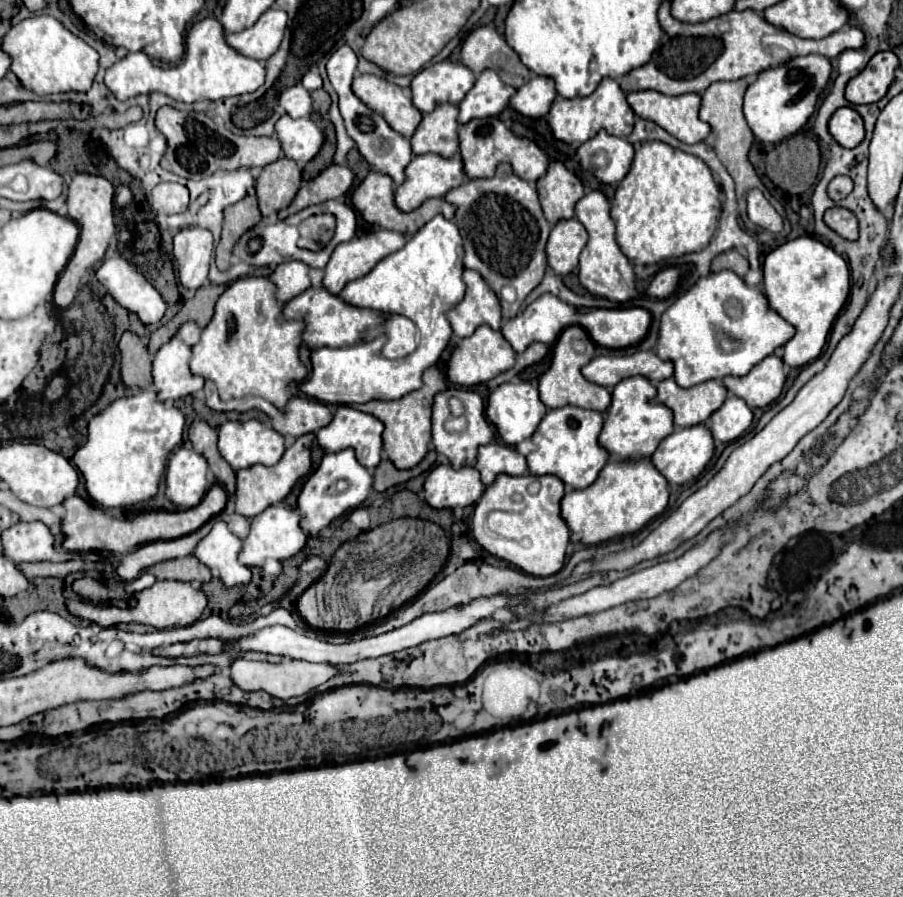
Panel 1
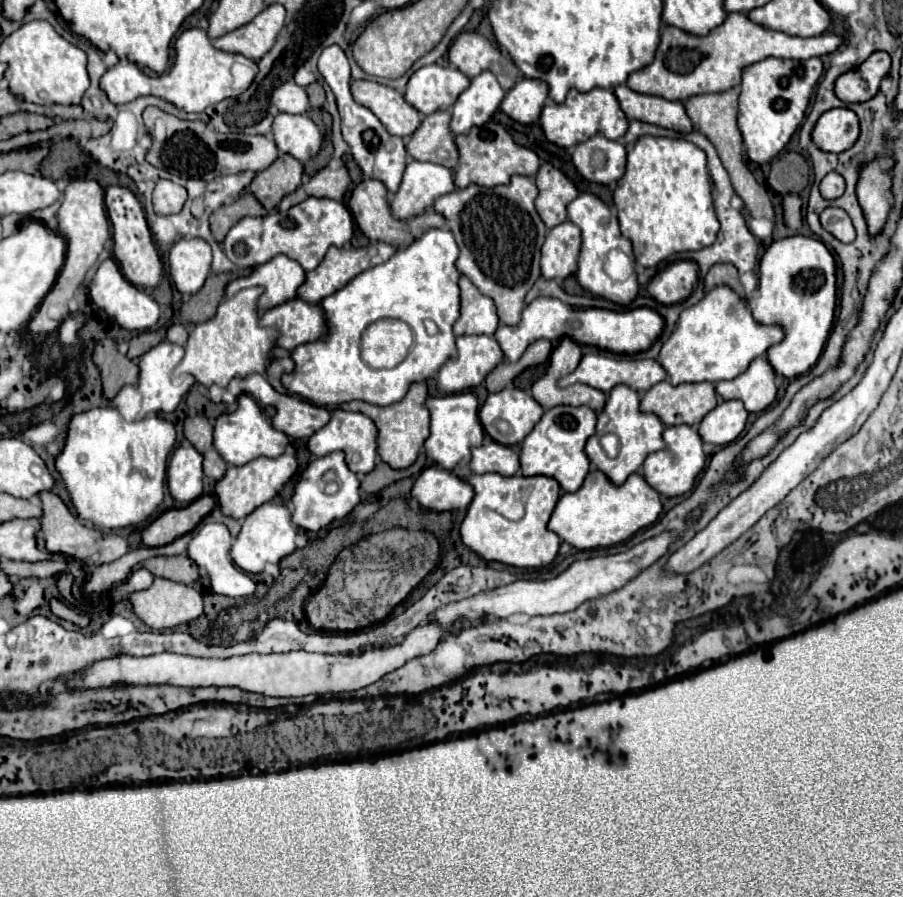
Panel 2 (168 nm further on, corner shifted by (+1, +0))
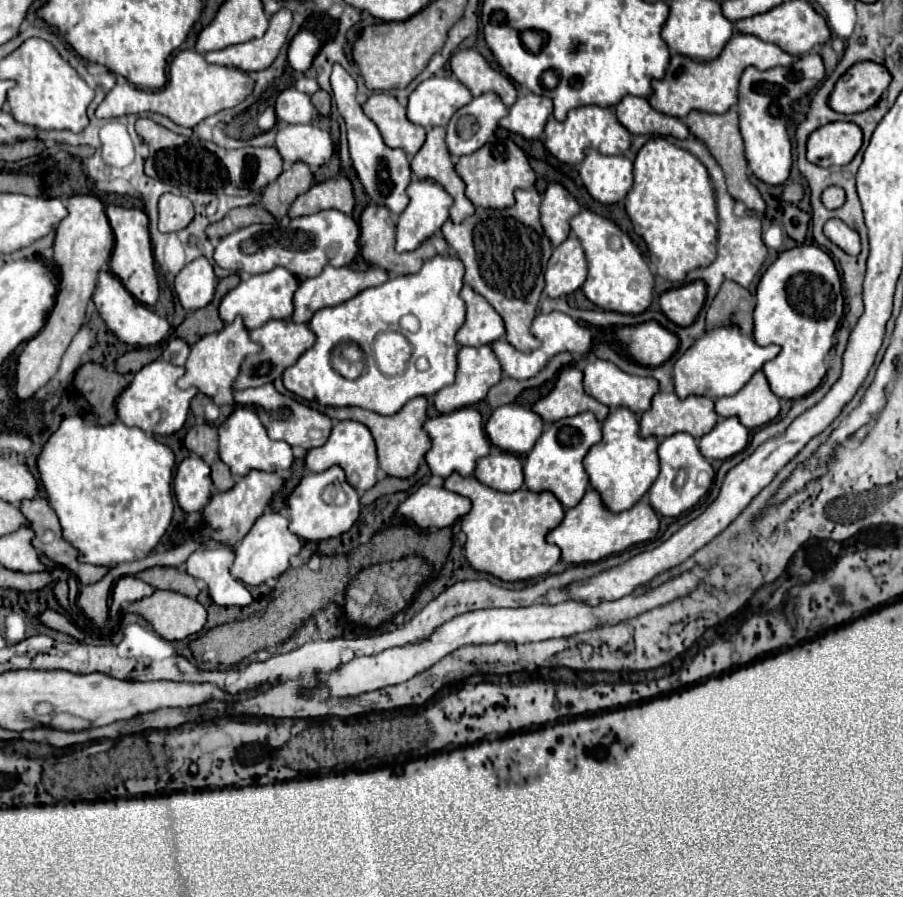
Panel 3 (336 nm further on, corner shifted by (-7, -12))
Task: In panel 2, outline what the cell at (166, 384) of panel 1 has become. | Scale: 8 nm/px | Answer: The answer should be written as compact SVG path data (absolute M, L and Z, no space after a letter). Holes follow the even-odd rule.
M166 340L160 342L158 346L154 346L152 350L148 350L148 354L142 356L142 360L140 360L140 380L136 384L138 392L142 394L142 416L146 416L148 412L172 412L172 410L176 410L180 400L194 386L196 380L184 380L182 384L176 384L172 380L172 370L182 360L182 356L184 356L184 348L178 346L178 344L170 344Z

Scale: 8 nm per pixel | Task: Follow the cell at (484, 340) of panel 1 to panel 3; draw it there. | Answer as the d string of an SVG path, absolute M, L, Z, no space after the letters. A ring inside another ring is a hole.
M462 346L456 354L456 362L458 362L458 370L456 370L456 382L438 390L434 394L434 408L442 414L448 414L452 410L458 410L458 408L466 408L466 406L472 406L472 404L478 404L486 394L488 390L500 382L502 378L502 368L500 368L500 362L498 358L494 356L492 348L490 346L478 346L478 348L472 348L472 346Z

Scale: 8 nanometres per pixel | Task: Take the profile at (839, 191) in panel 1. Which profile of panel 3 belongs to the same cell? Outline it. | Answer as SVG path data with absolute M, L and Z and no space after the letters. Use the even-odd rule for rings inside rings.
M828 186L824 192L822 192L822 204L826 208L840 208L846 200L846 194L842 188L838 186Z

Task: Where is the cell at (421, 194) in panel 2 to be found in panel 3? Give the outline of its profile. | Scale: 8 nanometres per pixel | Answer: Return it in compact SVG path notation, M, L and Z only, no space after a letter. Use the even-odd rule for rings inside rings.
M412 180L406 192L408 192L410 204L400 214L398 224L396 224L396 252L416 250L430 236L440 232L442 224L448 220L448 210L452 206L452 196L442 186L438 186L430 180Z

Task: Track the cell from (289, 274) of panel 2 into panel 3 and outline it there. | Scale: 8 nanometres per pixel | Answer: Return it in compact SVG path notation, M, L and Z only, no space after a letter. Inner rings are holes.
M276 266L270 272L250 276L246 280L242 280L236 288L232 288L222 298L222 302L220 302L220 318L224 320L224 324L232 324L236 316L242 316L246 330L260 328L268 320L286 320L294 312L292 296L296 292L296 288L298 288L298 278L292 272L288 272L288 270L280 268L280 266Z

